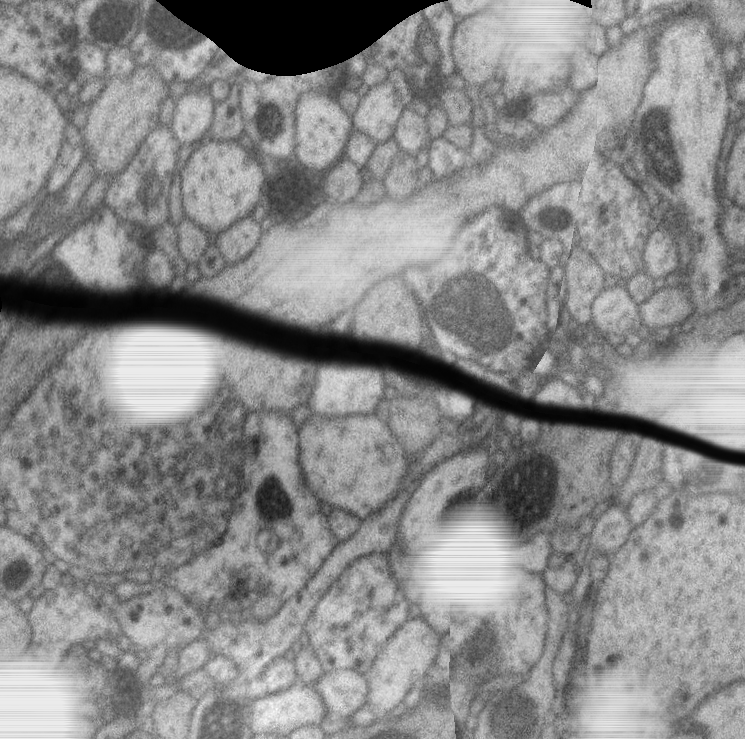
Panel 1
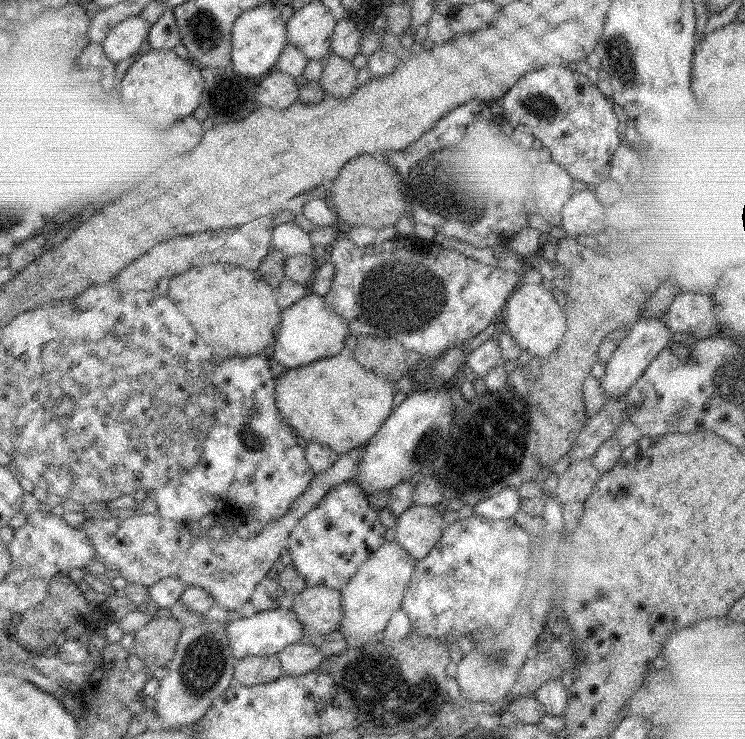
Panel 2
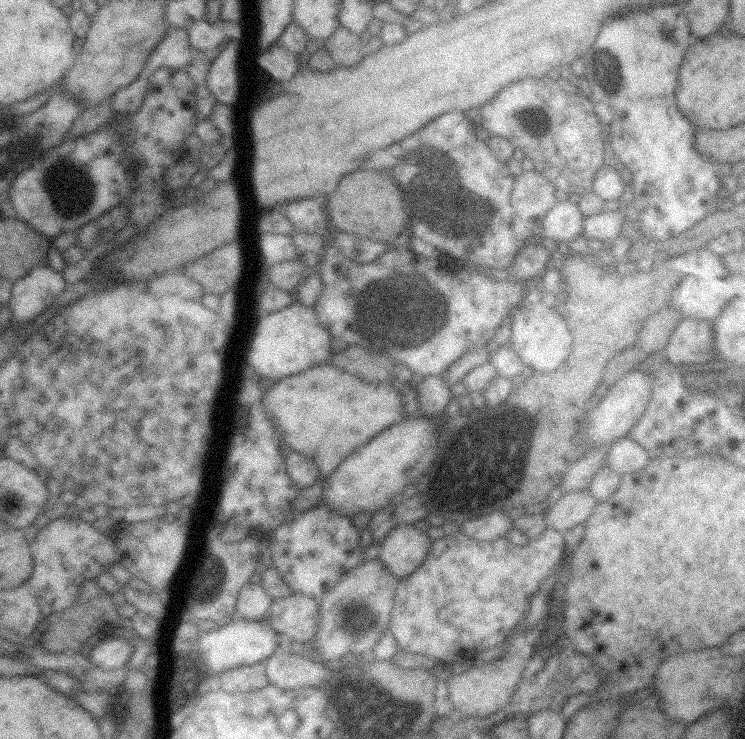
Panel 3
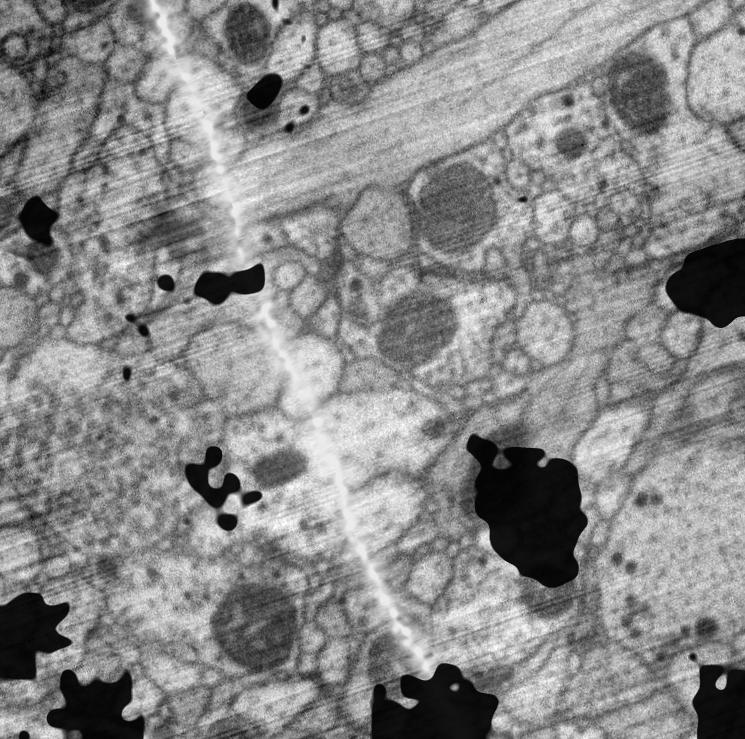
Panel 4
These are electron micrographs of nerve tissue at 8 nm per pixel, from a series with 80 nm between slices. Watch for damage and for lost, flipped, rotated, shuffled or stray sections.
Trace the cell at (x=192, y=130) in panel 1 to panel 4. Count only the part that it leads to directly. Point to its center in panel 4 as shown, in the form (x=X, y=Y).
(x=155, y=83)

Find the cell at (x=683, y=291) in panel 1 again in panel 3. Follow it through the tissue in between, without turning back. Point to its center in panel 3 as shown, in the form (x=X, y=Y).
(x=606, y=226)

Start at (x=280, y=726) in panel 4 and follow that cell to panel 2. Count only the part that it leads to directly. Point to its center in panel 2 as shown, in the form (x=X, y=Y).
(x=267, y=633)

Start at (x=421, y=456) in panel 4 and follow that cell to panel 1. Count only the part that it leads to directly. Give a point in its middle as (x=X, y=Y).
(x=357, y=465)

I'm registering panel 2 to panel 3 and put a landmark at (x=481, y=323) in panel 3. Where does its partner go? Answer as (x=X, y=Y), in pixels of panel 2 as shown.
(x=476, y=306)

